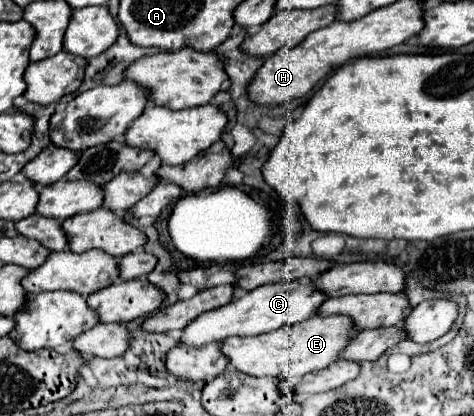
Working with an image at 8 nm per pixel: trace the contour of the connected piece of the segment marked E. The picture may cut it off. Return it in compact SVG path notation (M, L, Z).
M313 316L299 324L279 328L259 336L231 336L223 342L223 354L229 358L231 366L239 372L251 376L275 376L281 380L301 378L307 372L317 372L331 366L347 348L347 340L355 336L357 328L351 328L351 320L347 316Z

